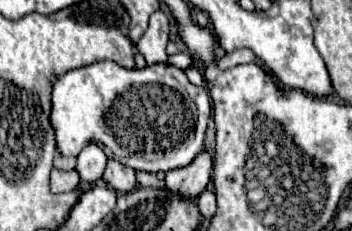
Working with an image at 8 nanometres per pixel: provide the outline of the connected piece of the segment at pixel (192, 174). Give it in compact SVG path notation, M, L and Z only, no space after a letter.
M203 149L187 167L171 169L163 180L159 180L154 173L143 171L136 172L136 179L139 185L145 187L171 189L185 197L197 197L211 181L211 173L213 157L207 149Z

